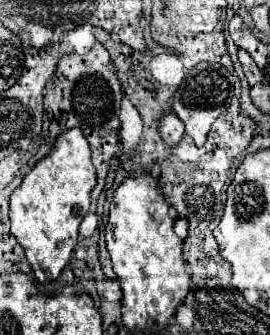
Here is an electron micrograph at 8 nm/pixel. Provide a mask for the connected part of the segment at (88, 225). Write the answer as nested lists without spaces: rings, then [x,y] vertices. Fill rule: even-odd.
[[[87,213],[85,219],[83,219],[81,225],[79,225],[79,235],[81,235],[81,237],[91,237],[91,235],[95,233],[97,225],[99,225],[97,215],[95,215],[95,213]]]

